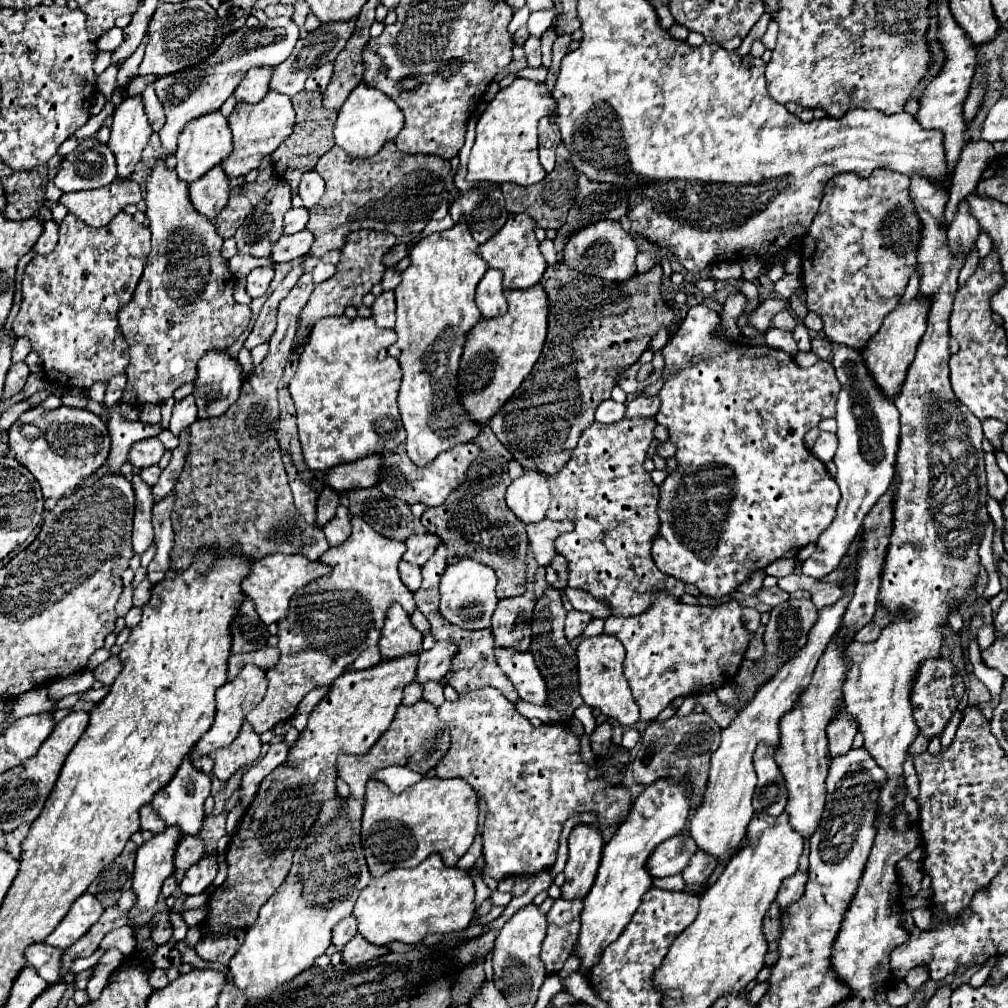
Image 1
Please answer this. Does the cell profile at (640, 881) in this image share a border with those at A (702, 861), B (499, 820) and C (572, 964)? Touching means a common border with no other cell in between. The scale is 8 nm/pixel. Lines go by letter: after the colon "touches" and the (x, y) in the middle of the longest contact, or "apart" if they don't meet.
A: apart
B: touches (629, 814)
C: touches (578, 958)

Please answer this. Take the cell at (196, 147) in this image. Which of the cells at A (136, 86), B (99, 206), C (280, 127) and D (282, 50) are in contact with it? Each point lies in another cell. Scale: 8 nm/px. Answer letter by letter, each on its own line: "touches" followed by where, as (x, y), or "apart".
A: apart
B: apart
C: touches (231, 140)
D: touches (189, 123)

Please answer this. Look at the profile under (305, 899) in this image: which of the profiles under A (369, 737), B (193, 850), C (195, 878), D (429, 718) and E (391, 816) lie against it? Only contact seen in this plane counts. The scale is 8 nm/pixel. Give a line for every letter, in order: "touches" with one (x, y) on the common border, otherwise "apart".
A: touches (292, 858)
B: apart
C: apart
D: touches (356, 798)
E: touches (361, 841)

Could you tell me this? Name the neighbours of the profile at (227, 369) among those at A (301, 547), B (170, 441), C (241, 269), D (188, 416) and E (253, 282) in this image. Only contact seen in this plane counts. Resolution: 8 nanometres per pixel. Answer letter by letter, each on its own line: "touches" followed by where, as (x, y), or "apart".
A: touches (227, 408)
B: apart
C: apart
D: touches (195, 405)
E: apart

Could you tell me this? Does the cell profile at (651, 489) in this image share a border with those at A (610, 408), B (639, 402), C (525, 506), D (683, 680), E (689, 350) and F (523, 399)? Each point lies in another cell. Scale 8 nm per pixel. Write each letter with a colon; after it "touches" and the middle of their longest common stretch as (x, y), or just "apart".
A: touches (609, 423)
B: touches (640, 416)
C: touches (550, 495)
D: touches (650, 605)
E: touches (657, 537)
F: touches (580, 435)

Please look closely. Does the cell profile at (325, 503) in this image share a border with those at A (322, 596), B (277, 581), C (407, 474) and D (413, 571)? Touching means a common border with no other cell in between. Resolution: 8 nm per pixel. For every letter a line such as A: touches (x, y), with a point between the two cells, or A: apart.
A: apart
B: apart
C: apart
D: apart

